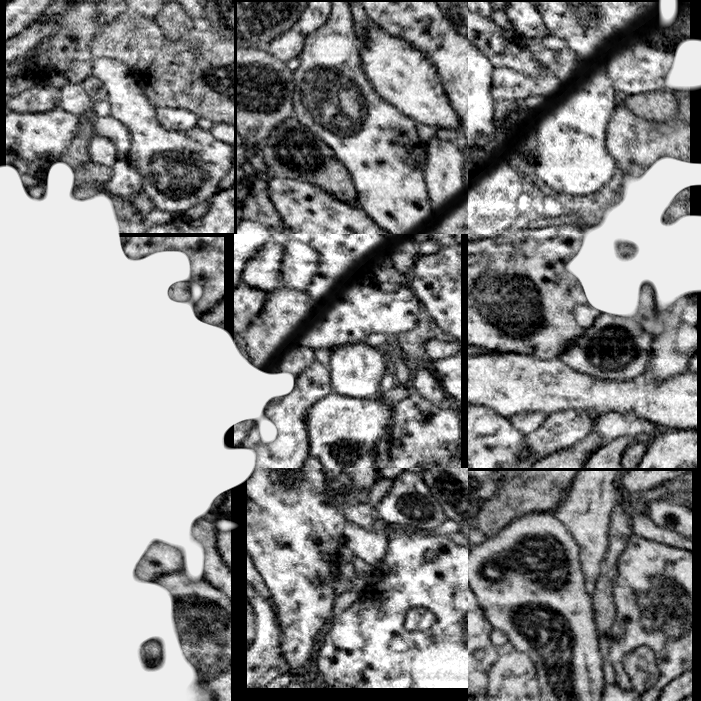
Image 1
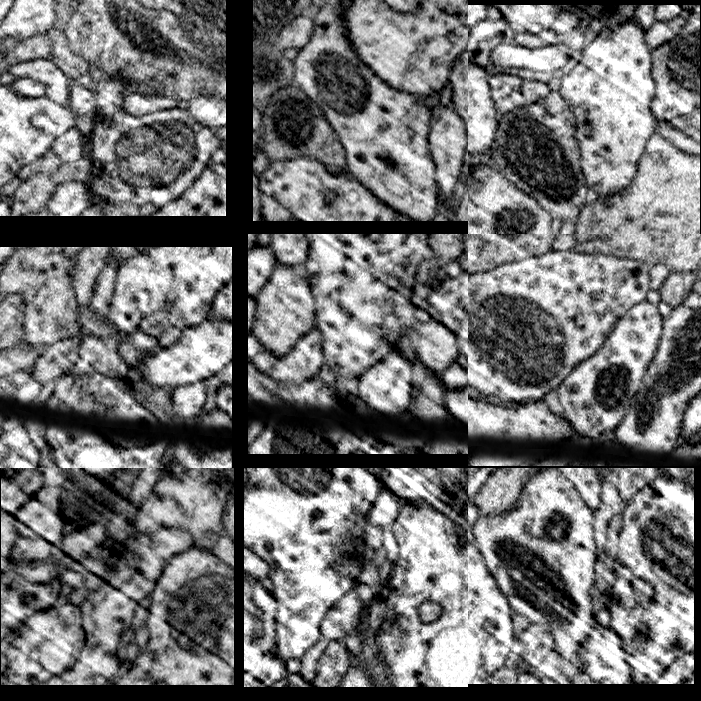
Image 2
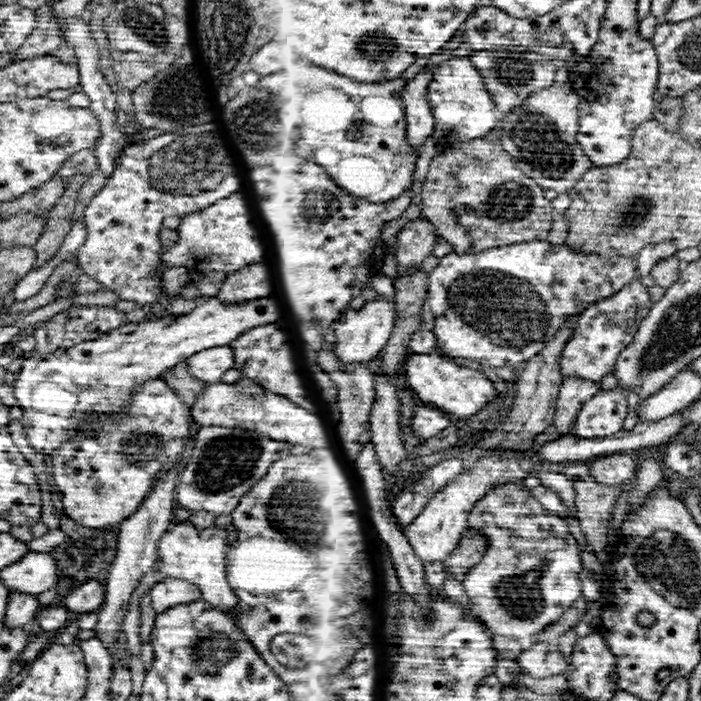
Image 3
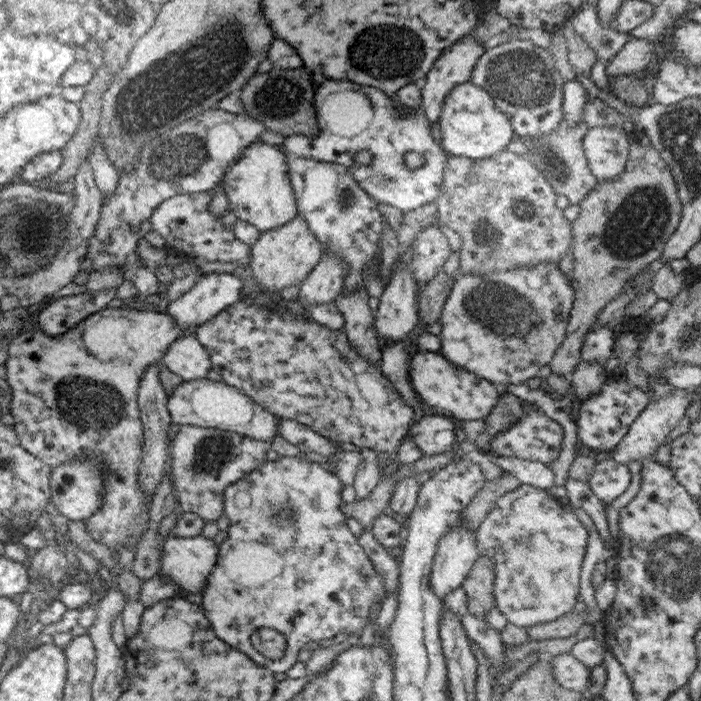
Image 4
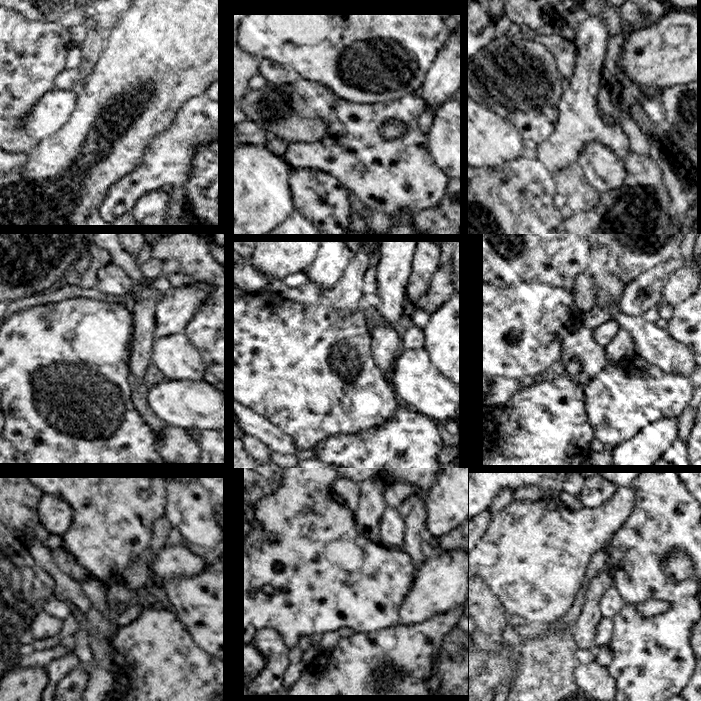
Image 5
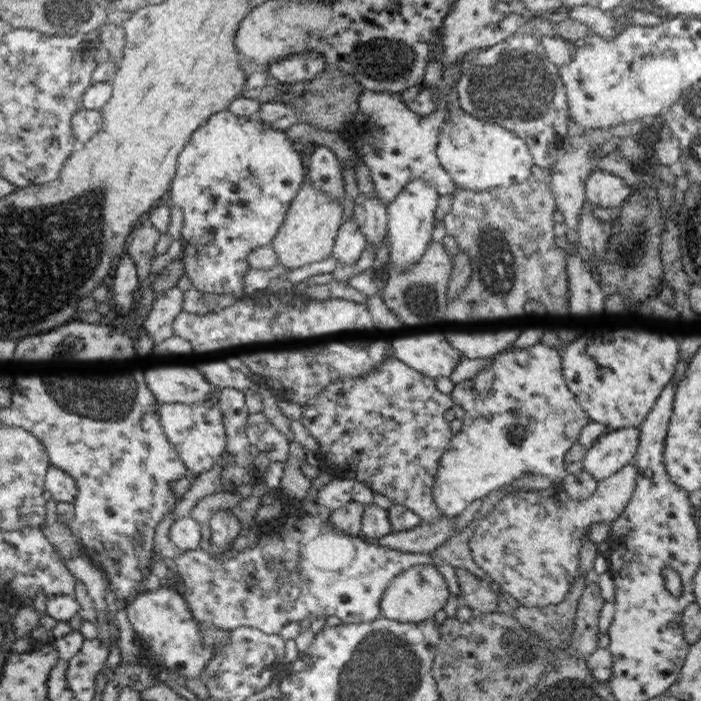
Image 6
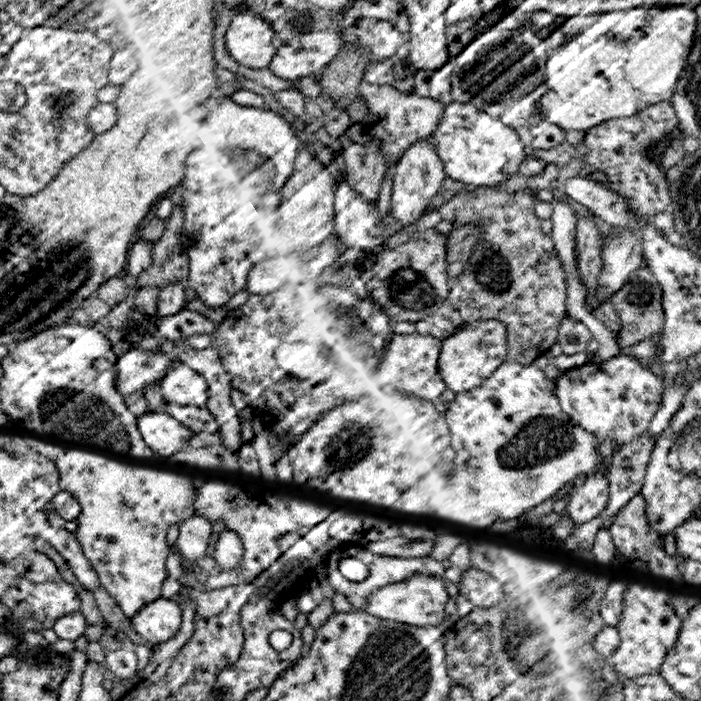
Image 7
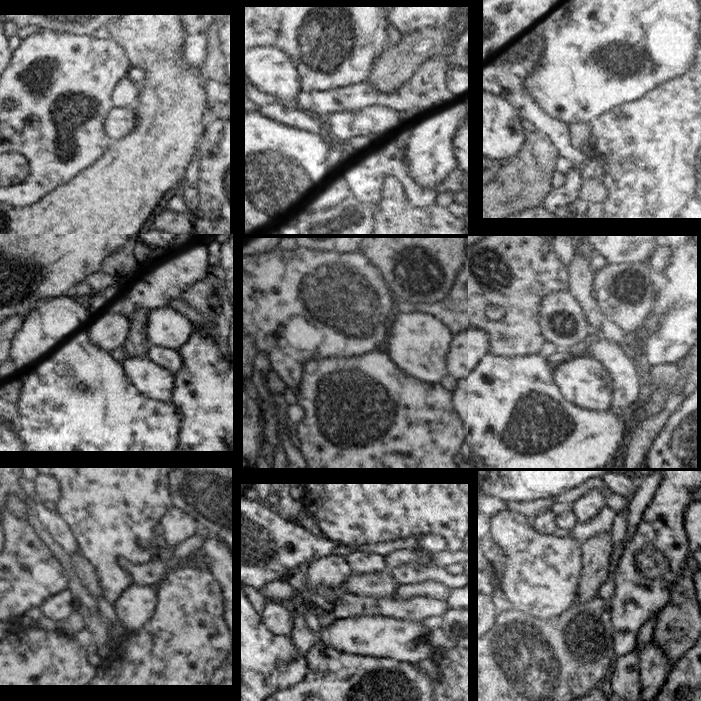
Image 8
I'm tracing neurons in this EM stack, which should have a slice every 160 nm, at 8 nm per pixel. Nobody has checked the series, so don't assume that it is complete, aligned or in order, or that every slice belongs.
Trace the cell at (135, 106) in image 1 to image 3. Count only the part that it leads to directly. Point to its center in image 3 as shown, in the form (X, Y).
(177, 174)

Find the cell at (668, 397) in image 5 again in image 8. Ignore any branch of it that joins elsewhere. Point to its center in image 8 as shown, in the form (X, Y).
(584, 382)

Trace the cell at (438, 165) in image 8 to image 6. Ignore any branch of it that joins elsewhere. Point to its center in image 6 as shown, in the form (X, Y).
(410, 219)

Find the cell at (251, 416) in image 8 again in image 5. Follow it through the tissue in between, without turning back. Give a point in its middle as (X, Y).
(176, 448)

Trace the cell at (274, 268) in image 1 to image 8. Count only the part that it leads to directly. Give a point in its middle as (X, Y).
(109, 332)

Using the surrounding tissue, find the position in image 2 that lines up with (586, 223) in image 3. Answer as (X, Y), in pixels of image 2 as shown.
(591, 242)

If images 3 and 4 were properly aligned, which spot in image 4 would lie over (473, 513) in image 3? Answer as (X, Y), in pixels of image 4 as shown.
(492, 518)

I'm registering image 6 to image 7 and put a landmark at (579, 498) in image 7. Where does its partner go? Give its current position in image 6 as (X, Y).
(588, 471)

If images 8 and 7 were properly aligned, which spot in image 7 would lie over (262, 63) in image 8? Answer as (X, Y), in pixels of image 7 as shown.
(238, 48)

